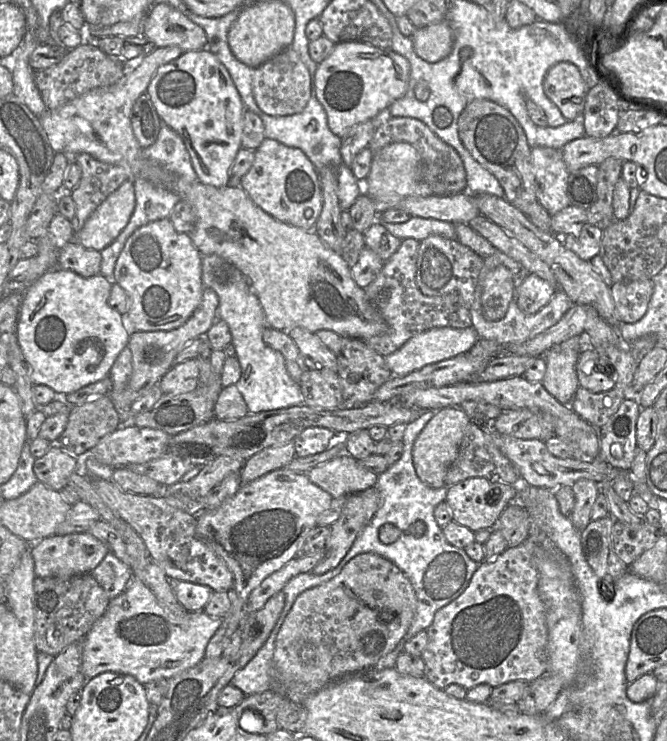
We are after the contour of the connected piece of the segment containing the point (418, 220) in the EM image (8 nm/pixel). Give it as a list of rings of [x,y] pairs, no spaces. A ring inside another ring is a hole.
[[[412,216],[404,223],[382,222],[382,224],[392,235],[401,240],[413,238],[420,242],[430,235],[456,239],[455,224],[447,221]]]

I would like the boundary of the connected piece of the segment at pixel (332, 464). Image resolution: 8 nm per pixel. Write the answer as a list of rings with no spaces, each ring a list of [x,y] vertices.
[[[343,451],[330,461],[306,473],[309,479],[333,498],[349,496],[374,487],[378,475],[364,468],[358,460]]]

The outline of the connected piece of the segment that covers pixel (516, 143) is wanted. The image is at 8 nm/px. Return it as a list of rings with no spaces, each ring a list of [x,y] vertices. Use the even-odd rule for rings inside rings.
[[[487,99],[468,104],[458,118],[458,134],[473,158],[491,172],[504,190],[504,198],[521,212],[537,201],[536,180],[531,159],[531,147],[525,133],[511,112]]]

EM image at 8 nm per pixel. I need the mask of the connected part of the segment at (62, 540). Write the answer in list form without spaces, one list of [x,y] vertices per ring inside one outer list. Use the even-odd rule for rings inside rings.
[[[88,532],[50,536],[31,544],[30,551],[38,578],[69,578],[91,573],[110,552],[101,541]]]

